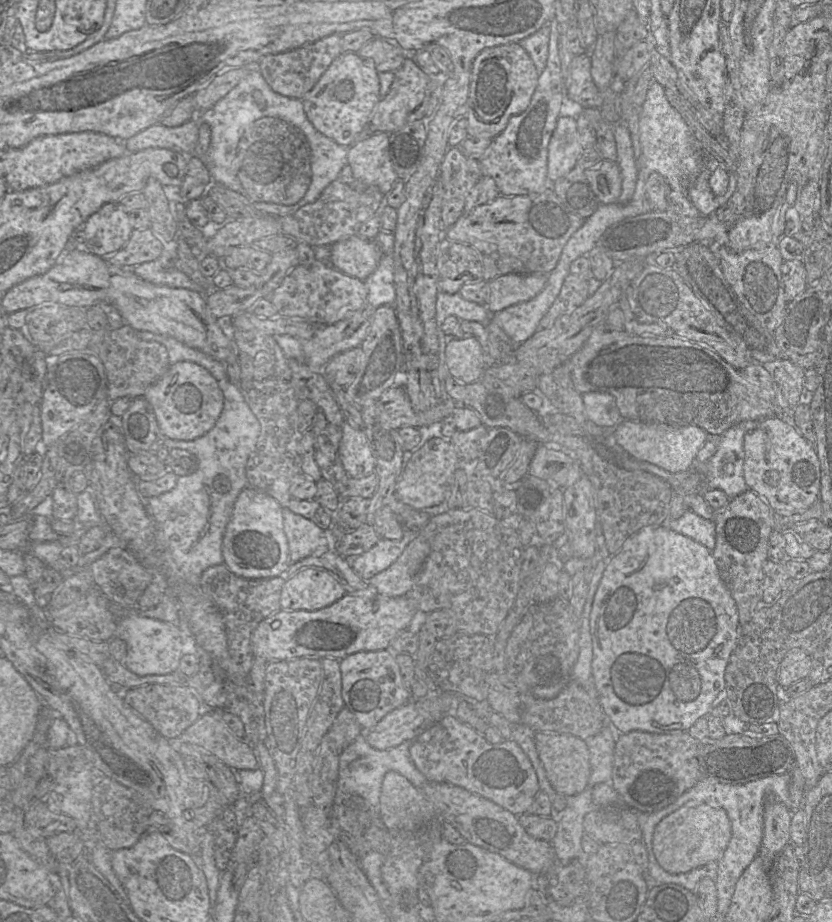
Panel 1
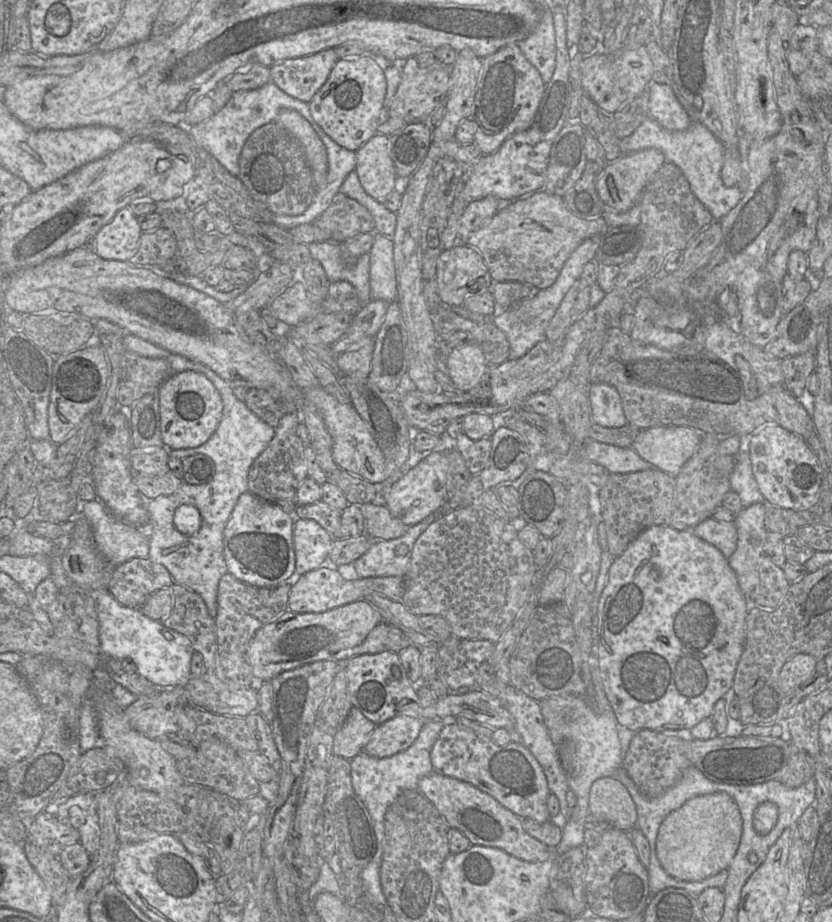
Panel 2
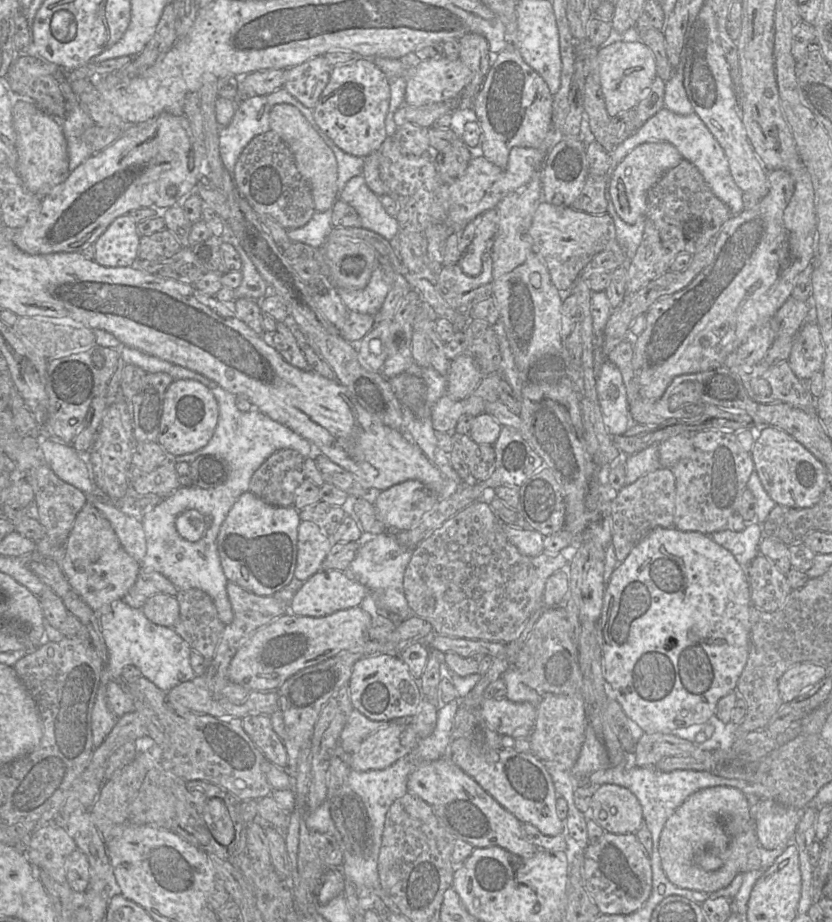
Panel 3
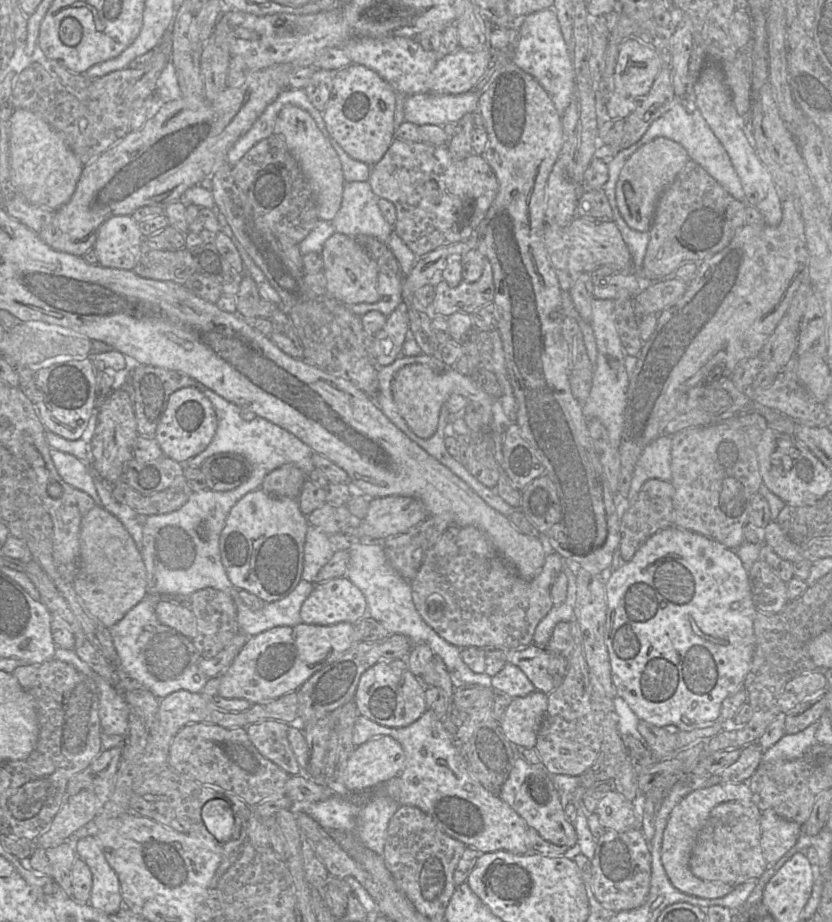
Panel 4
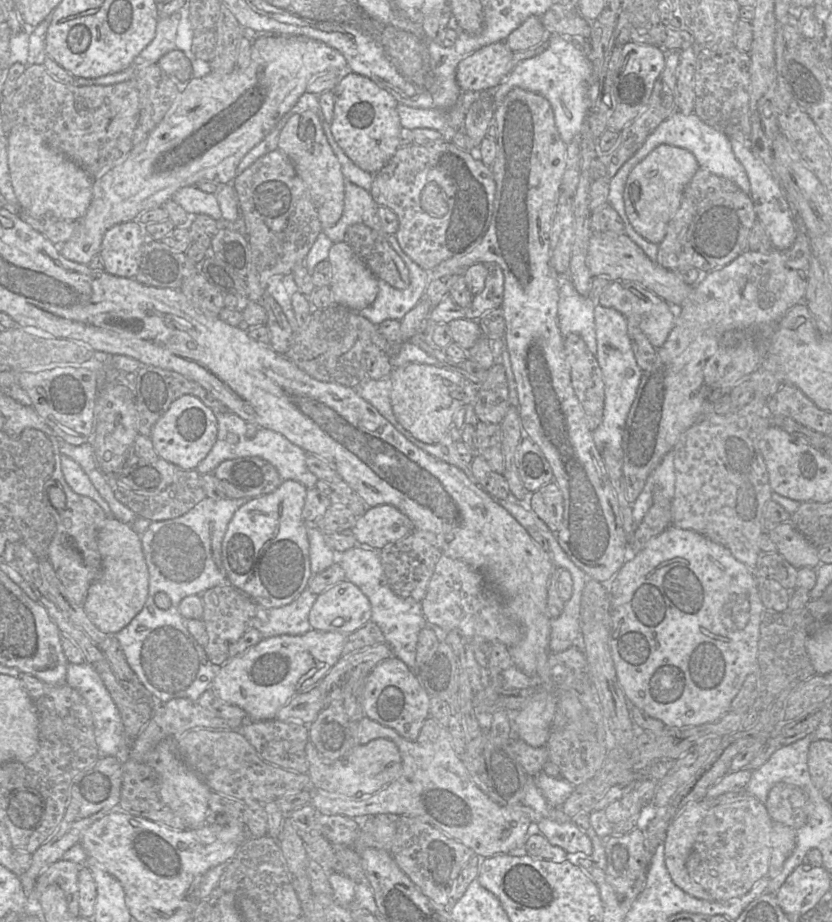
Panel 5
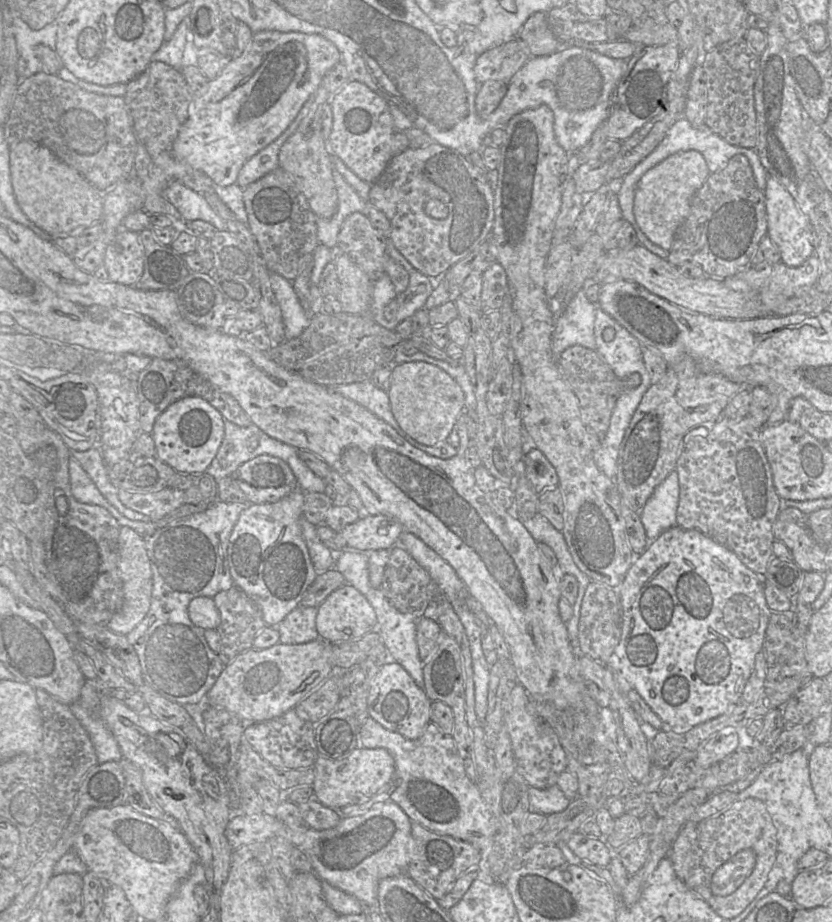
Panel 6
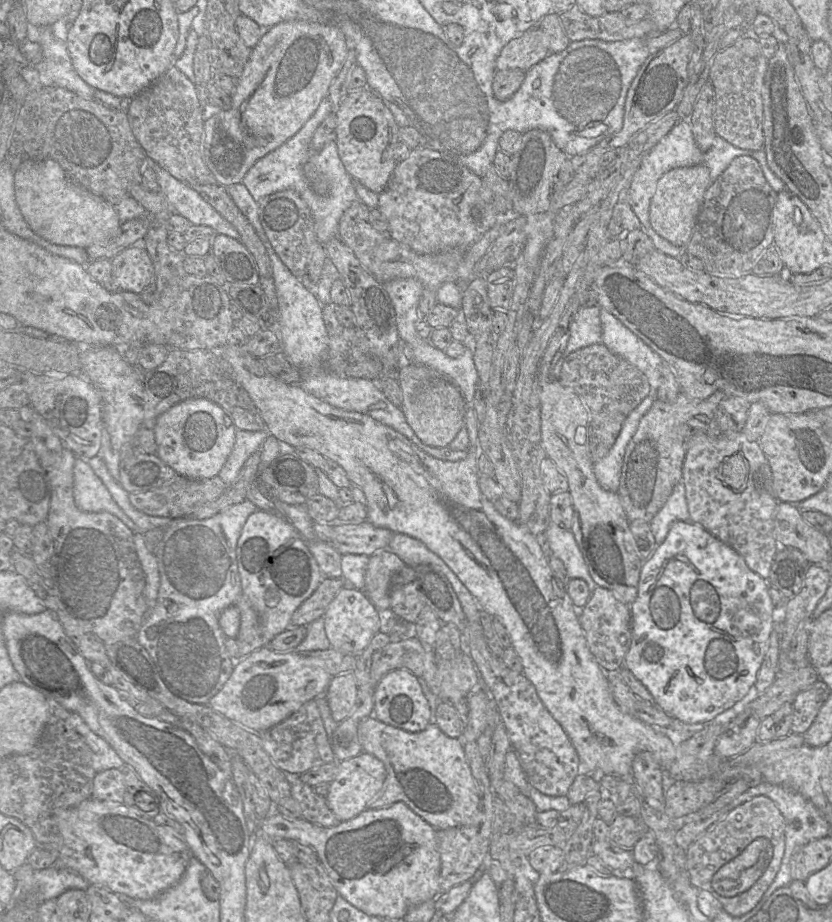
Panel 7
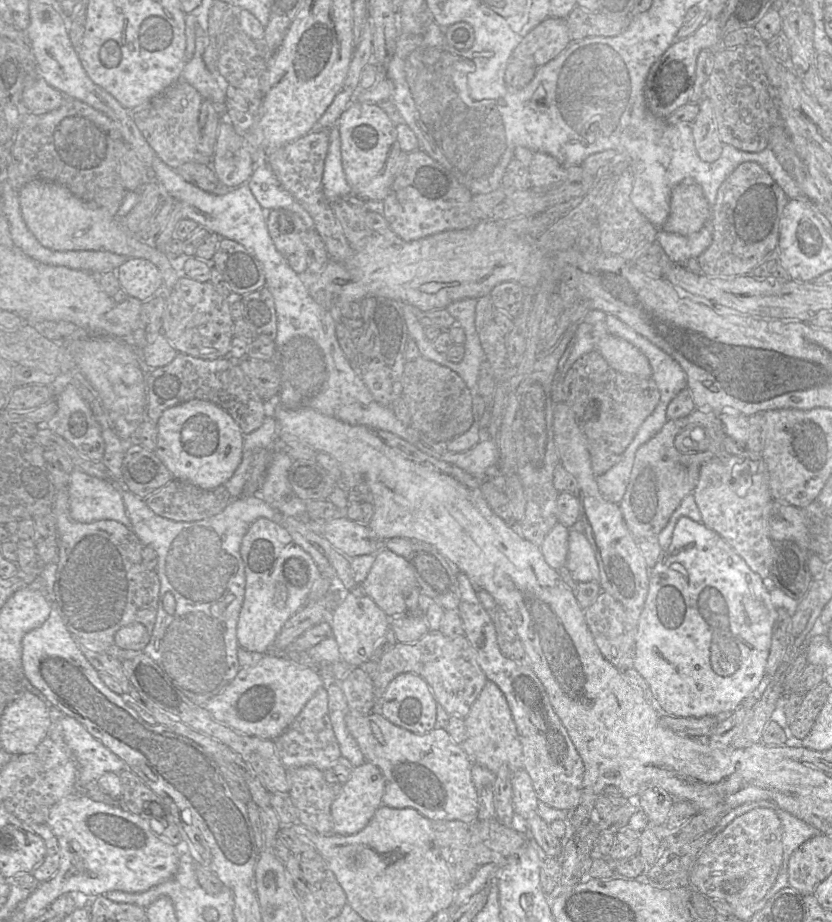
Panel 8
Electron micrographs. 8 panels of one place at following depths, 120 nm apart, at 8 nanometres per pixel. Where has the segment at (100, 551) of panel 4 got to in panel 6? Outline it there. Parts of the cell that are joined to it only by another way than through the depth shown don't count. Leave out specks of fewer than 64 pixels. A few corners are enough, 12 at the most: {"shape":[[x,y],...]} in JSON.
{"shape":[[118,538],[123,604],[107,624],[126,635],[146,616],[153,588],[145,538]]}

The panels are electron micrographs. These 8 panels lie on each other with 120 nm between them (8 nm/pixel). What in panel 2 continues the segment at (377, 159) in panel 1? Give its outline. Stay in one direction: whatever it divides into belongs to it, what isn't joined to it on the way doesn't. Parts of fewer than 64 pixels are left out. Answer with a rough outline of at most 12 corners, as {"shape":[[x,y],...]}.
{"shape":[[377,133],[355,153],[363,189],[384,204],[401,184],[389,137]]}

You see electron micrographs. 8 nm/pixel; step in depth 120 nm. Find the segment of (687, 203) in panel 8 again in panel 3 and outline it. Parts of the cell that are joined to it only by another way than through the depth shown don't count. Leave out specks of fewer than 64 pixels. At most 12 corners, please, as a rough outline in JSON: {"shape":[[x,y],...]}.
{"shape":[[668,142],[634,148],[608,175],[618,216],[645,216],[651,188],[683,160]]}

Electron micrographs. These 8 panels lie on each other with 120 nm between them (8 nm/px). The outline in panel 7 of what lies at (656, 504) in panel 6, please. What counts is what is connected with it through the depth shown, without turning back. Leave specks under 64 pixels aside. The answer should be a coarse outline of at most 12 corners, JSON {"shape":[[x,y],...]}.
{"shape":[[674,487],[649,523],[656,545],[670,526],[690,521],[685,487]]}

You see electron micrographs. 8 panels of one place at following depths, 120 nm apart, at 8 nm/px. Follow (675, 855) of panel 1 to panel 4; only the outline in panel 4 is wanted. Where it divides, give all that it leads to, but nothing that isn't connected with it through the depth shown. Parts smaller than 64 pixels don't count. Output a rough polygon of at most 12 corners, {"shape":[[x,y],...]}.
{"shape":[[748,783],[698,789],[672,810],[661,860],[672,885],[705,899],[734,888],[693,875],[694,842],[714,807],[755,806]]}

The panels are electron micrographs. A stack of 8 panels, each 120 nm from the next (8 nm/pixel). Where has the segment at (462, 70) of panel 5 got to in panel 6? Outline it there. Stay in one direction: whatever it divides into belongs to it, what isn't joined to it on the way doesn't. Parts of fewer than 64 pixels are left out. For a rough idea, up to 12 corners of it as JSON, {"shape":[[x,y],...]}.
{"shape":[[515,38],[480,55],[481,85],[508,83],[530,58]]}

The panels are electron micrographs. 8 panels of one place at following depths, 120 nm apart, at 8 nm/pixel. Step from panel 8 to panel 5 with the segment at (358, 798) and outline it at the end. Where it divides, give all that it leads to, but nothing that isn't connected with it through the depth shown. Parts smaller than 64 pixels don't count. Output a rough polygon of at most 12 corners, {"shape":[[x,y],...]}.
{"shape":[[375,739],[336,761],[305,748],[311,787],[367,797],[395,781],[396,744]]}

